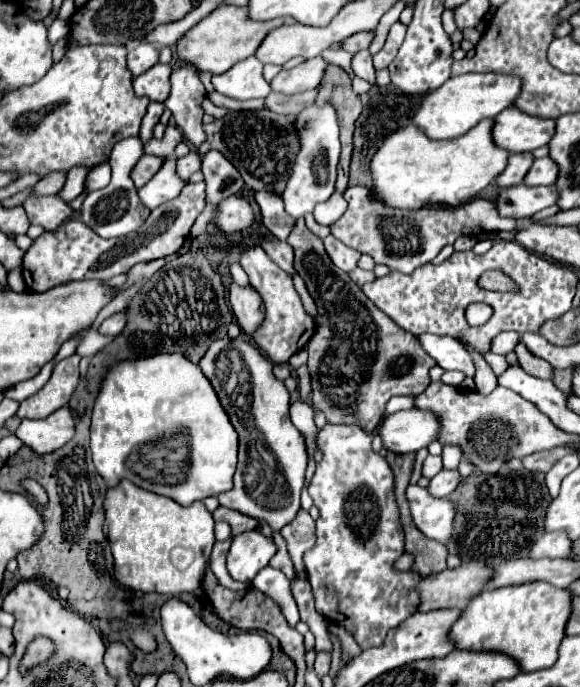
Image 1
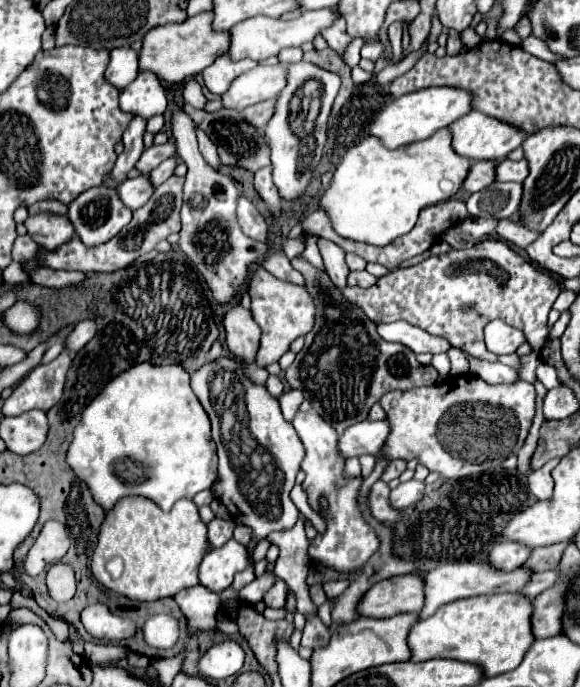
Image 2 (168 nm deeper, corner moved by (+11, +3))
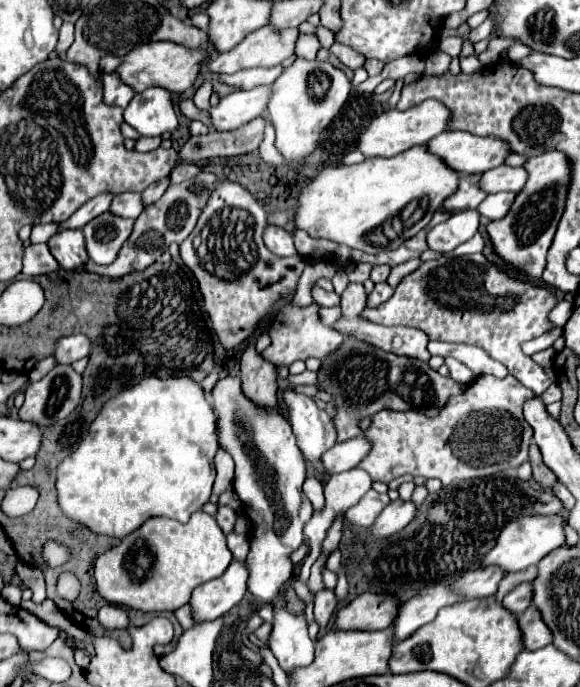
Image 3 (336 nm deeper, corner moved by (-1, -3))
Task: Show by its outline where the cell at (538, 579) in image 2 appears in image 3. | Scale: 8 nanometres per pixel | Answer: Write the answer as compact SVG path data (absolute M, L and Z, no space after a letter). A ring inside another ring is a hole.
M524 582L520 586L516 586L510 594L504 596L502 600L502 606L506 610L510 610L512 614L520 616L528 606L532 604L532 584L530 582Z

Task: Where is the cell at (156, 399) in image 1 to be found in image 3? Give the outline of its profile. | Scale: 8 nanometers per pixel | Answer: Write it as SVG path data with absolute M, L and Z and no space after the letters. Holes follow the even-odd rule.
M148 376L144 378L140 384L125 388L114 398L106 402L106 406L102 408L102 412L96 416L96 420L90 424L90 432L88 436L80 442L80 446L68 454L64 458L64 462L60 462L58 472L56 472L56 494L58 494L58 506L64 512L64 516L68 516L70 520L76 520L78 524L84 524L84 528L88 528L94 534L104 534L104 536L112 536L112 538L124 538L128 534L132 534L136 528L140 528L148 518L154 516L164 516L164 518L172 518L178 522L186 522L190 518L192 512L200 510L212 494L212 486L214 486L214 478L216 472L212 470L212 462L214 462L214 452L218 448L218 436L216 436L216 416L212 412L210 402L204 396L204 390L200 384L192 384L192 380L188 378L166 378L160 380L158 376Z

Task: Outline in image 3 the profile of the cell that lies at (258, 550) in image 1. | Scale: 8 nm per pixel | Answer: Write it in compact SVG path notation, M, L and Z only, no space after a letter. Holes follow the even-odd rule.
M232 562L230 568L220 578L194 588L192 598L188 602L192 620L196 624L212 622L226 614L244 598L246 582L248 570L242 566L242 562Z

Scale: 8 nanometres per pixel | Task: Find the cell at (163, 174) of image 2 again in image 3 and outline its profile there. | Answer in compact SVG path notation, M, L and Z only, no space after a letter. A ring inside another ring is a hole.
M164 178L164 180L158 180L156 184L152 184L152 186L148 186L144 192L142 192L142 204L144 206L148 206L148 204L154 204L162 194L164 194L164 190L168 188L168 178Z

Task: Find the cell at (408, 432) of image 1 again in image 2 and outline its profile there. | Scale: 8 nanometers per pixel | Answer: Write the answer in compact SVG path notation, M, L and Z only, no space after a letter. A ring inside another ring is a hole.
M364 420L364 422L352 424L340 436L340 452L344 458L362 456L362 454L376 456L382 450L388 434L390 434L388 420L376 420L376 422Z

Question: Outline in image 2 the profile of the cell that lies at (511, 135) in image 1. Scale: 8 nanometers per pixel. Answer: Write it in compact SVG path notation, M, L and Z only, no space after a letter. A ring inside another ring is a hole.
M472 112L452 126L452 146L470 160L502 160L524 142L524 132L488 114Z

